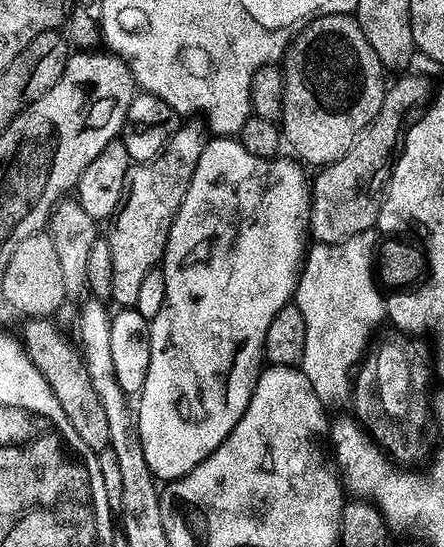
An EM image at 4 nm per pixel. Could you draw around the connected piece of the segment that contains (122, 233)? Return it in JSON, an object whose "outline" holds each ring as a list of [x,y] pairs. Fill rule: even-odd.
{"outline":[[[184,125],[171,139],[164,153],[168,164],[138,165],[129,176],[123,207],[118,211],[115,230],[109,236],[113,252],[114,278],[110,297],[121,308],[131,308],[137,303],[145,276],[158,269],[167,250],[168,234],[171,231],[175,213],[183,203],[187,191],[186,182],[195,168],[205,145],[202,125]],[[124,209],[124,210],[123,210]],[[123,210],[123,211],[122,211]]]}

